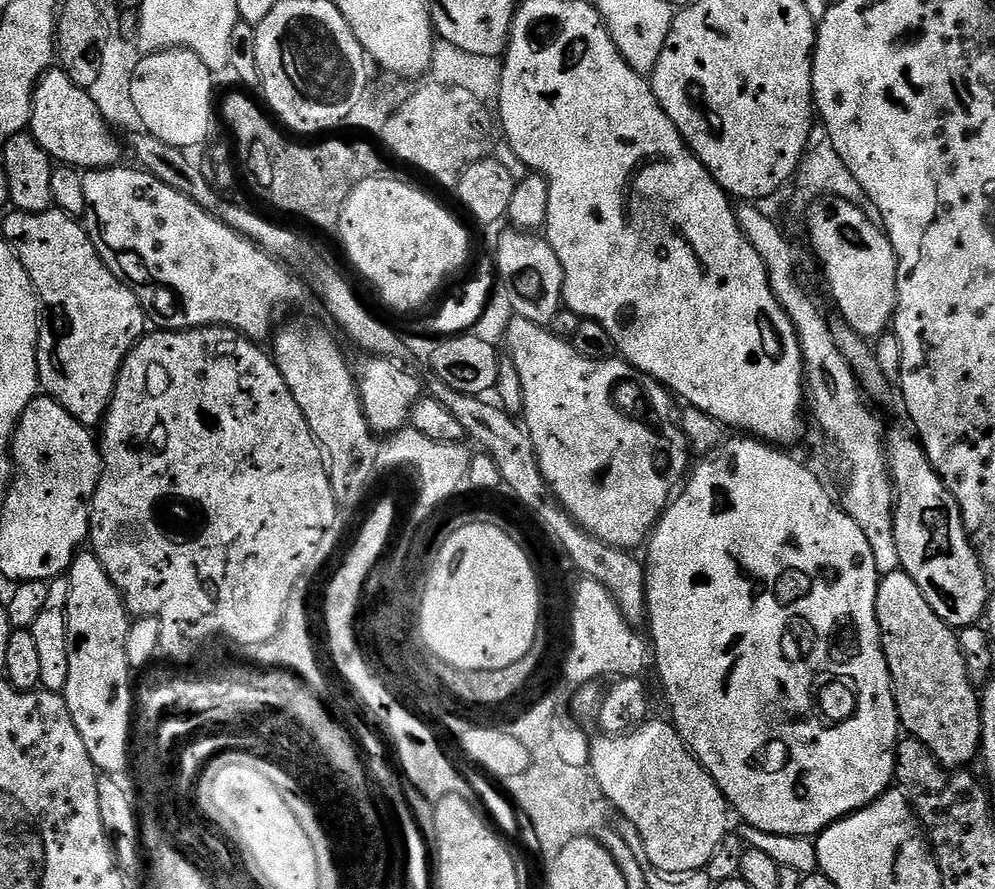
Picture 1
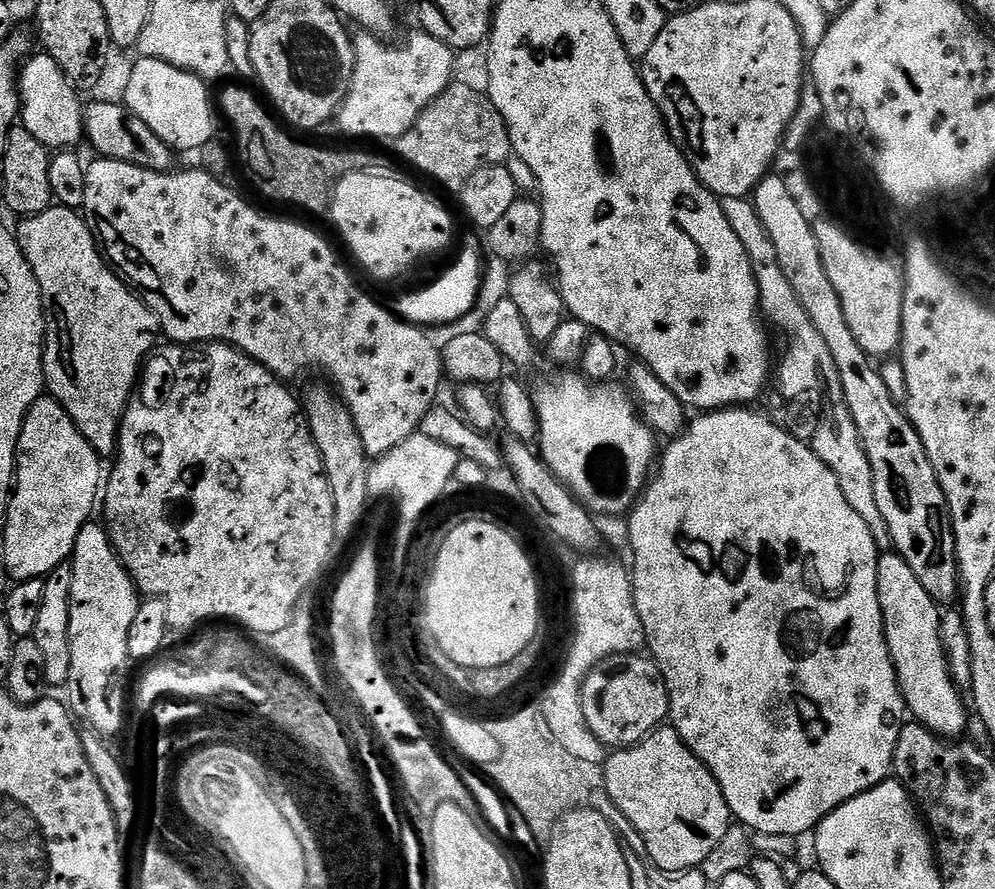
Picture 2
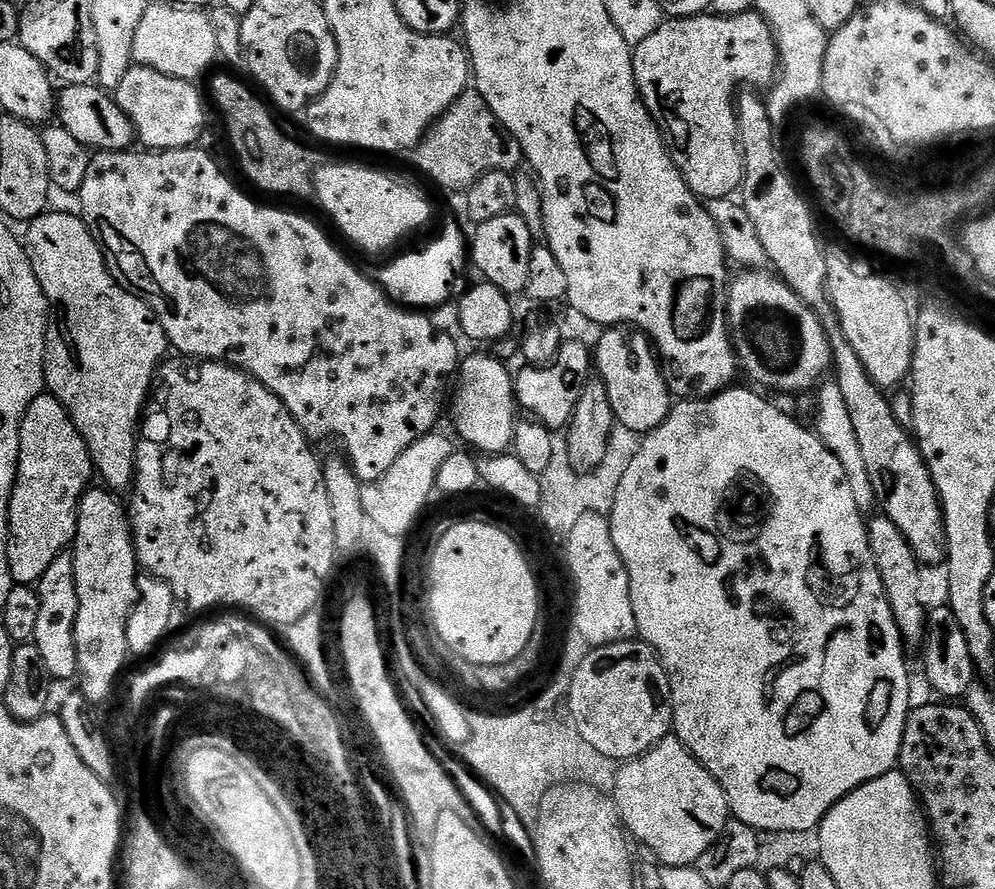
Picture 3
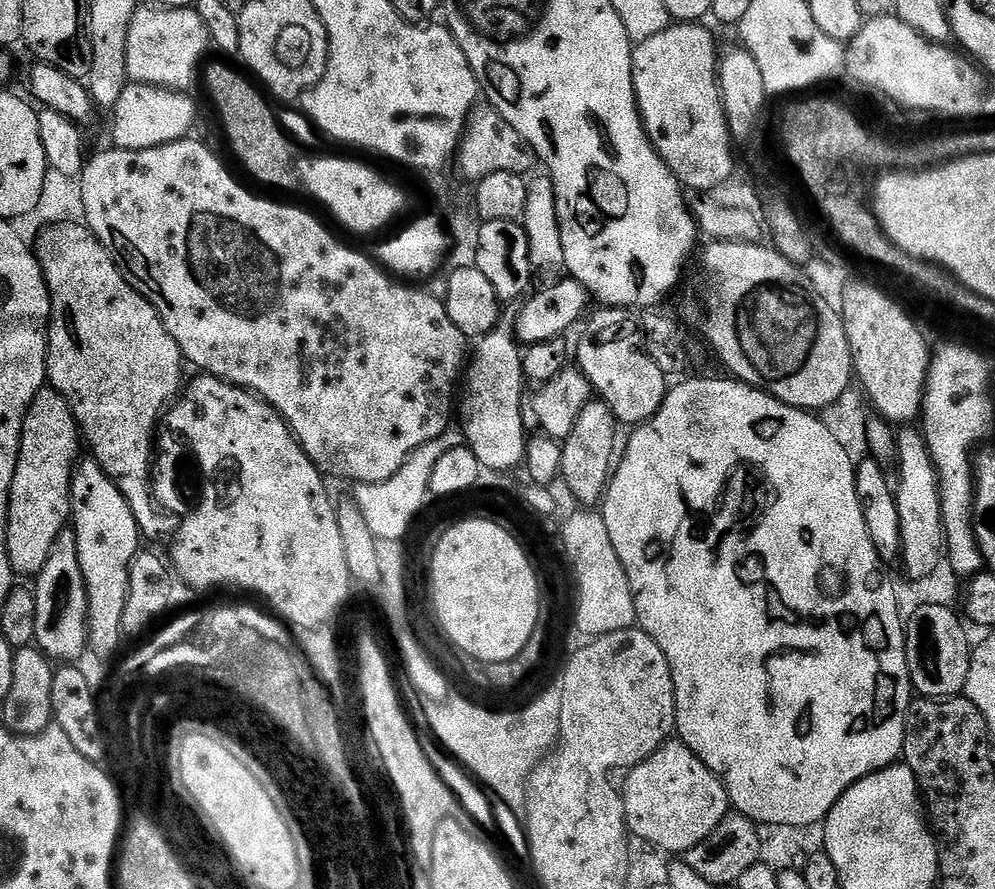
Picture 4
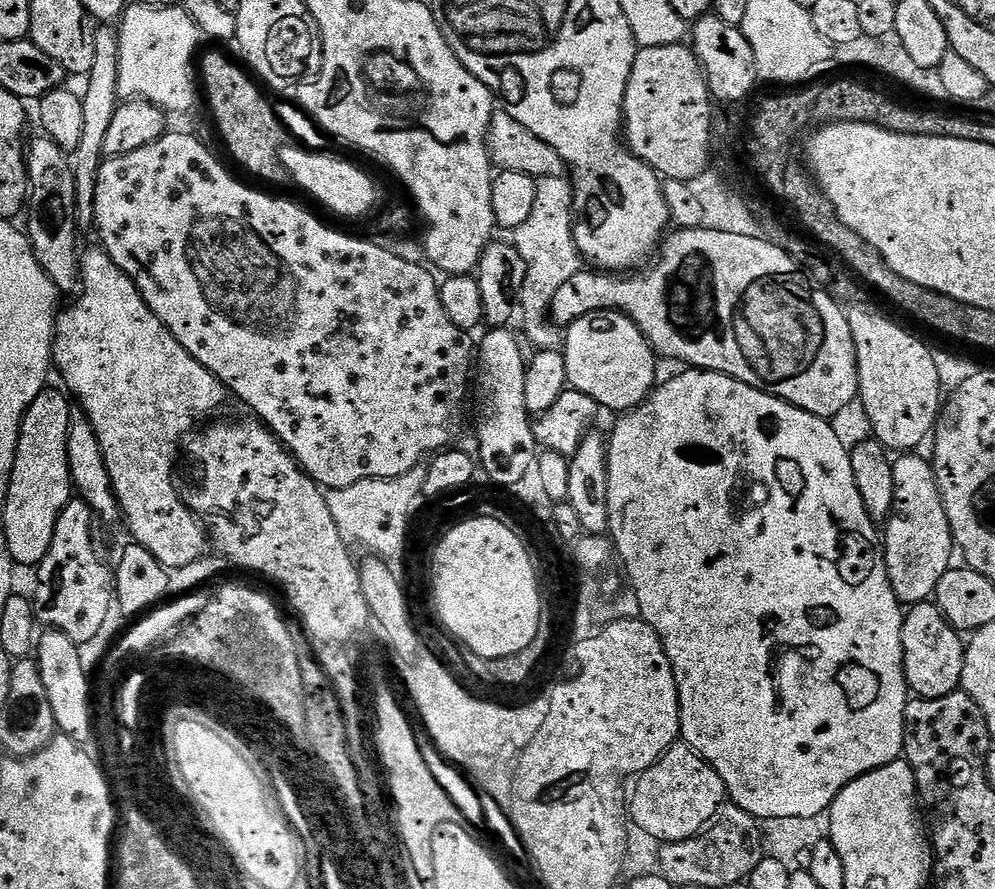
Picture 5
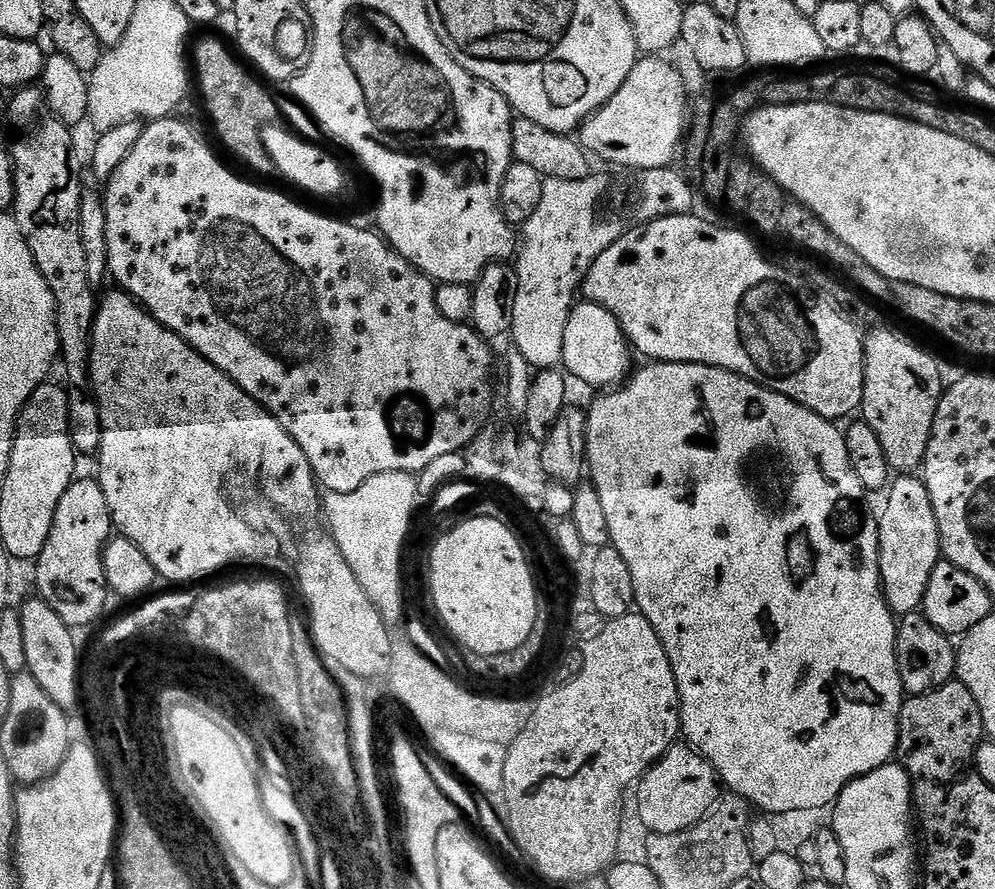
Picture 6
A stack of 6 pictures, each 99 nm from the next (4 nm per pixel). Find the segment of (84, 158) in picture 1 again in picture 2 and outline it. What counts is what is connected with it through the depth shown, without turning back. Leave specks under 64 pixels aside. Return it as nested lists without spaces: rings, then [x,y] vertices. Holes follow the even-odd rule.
[[[47,54],[39,55],[29,55],[18,72],[22,127],[30,130],[30,134],[34,134],[34,138],[38,138],[38,142],[42,142],[49,150],[75,149],[75,144],[85,139],[85,105],[80,104],[79,98],[76,97],[77,85],[69,80],[58,62],[54,62],[54,58]]]

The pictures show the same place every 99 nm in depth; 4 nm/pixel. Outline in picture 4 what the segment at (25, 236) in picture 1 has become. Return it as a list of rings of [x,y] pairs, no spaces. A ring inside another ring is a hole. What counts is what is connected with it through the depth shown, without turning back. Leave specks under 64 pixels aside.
[[[58,224],[48,227],[41,231],[35,242],[34,251],[40,262],[40,268],[44,272],[44,280],[48,283],[48,292],[52,295],[52,319],[48,322],[47,383],[55,388],[56,393],[70,406],[76,419],[76,426],[80,429],[83,443],[86,445],[87,451],[88,448],[92,451],[89,452],[91,459],[96,460],[98,466],[102,466],[102,470],[111,478],[114,486],[118,486],[118,490],[122,490],[122,498],[126,498],[126,502],[130,502],[130,510],[138,522],[141,537],[145,541],[164,540],[167,536],[168,539],[175,537],[178,531],[177,517],[158,507],[152,495],[151,475],[154,463],[154,437],[157,435],[162,413],[179,397],[186,384],[186,379],[184,380],[186,361],[183,354],[180,353],[178,342],[174,342],[174,338],[168,333],[164,323],[160,321],[160,315],[154,310],[154,306],[150,306],[150,302],[146,302],[146,298],[142,294],[138,294],[138,290],[134,290],[134,286],[130,286],[130,282],[126,282],[126,278],[118,270],[114,258],[110,258],[106,246],[102,246],[100,239],[87,226]]]

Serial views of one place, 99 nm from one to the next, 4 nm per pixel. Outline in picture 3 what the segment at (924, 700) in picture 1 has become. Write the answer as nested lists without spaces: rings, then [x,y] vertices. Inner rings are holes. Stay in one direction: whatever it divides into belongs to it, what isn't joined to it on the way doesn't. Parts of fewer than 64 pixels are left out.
[[[883,514],[876,515],[871,517],[873,520],[867,521],[868,541],[872,547],[874,562],[880,571],[886,598],[890,602],[905,645],[923,645],[926,640],[926,607],[924,608],[923,602],[920,601],[920,571],[922,571],[920,559],[914,554],[906,534],[902,534],[902,530],[894,526],[892,519]]]

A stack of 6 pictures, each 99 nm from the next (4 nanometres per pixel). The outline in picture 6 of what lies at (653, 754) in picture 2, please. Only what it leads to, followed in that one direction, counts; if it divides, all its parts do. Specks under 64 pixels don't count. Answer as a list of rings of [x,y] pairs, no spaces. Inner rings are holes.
[[[677,742],[638,781],[638,807],[649,833],[678,834],[694,826],[710,810],[718,795],[718,777],[705,756]]]

